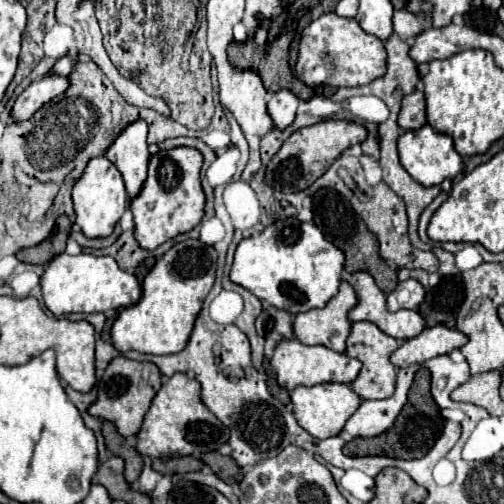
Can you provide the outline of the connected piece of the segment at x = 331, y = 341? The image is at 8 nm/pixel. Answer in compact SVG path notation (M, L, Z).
M342 280L340 282L340 290L334 298L330 298L326 302L324 308L316 308L316 310L308 310L308 312L300 312L294 316L294 336L302 342L302 344L322 344L334 352L344 352L346 346L346 338L348 338L348 330L350 330L350 322L346 318L348 310L356 306L356 294L352 290L352 286Z

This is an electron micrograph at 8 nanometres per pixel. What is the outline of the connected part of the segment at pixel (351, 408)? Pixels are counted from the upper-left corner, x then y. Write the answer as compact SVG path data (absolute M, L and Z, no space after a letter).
M338 382L296 386L290 392L290 400L292 400L292 412L298 424L314 438L330 438L338 434L344 428L344 422L356 412L356 406L360 406L360 396L356 396L348 384L338 384Z

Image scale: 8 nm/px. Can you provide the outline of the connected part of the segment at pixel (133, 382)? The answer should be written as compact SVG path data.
M118 356L108 364L102 382L98 384L98 398L88 406L88 414L112 422L122 436L134 436L136 430L140 430L142 418L160 386L160 372L154 364Z

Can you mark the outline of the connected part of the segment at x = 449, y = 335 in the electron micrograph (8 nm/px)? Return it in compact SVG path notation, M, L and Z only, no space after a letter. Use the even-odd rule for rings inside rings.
M438 324L432 328L424 328L418 336L400 342L398 350L390 356L390 362L398 368L410 364L422 364L424 360L448 354L450 350L460 348L466 342L468 338L462 332Z

